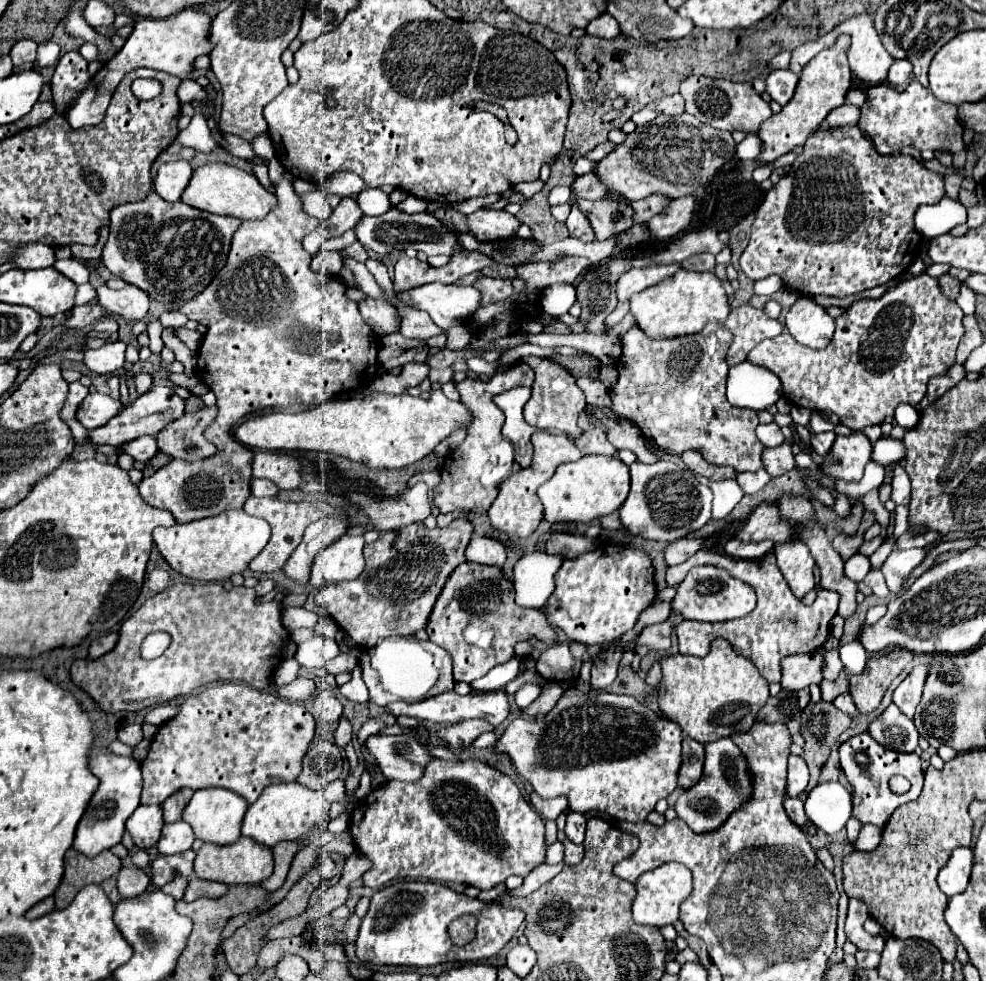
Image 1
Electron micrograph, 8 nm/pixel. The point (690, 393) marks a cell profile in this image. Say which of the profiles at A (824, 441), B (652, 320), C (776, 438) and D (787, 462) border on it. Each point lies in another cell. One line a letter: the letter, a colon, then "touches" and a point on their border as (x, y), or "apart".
A: apart
B: touches (666, 338)
C: touches (758, 437)
D: touches (761, 458)

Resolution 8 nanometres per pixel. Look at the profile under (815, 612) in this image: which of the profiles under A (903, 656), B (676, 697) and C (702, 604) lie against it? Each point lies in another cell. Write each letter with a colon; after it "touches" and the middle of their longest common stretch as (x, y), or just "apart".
A: apart
B: touches (734, 650)
C: touches (732, 576)

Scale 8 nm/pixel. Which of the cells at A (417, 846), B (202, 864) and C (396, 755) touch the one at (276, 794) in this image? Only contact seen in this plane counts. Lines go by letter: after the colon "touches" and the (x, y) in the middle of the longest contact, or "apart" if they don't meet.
A: apart
B: touches (256, 841)
C: apart

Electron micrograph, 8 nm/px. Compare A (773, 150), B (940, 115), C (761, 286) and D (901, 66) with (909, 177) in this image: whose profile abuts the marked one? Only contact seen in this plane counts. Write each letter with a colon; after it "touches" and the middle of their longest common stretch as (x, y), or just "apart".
A: touches (807, 138)
B: touches (873, 144)
C: touches (772, 274)
D: apart

